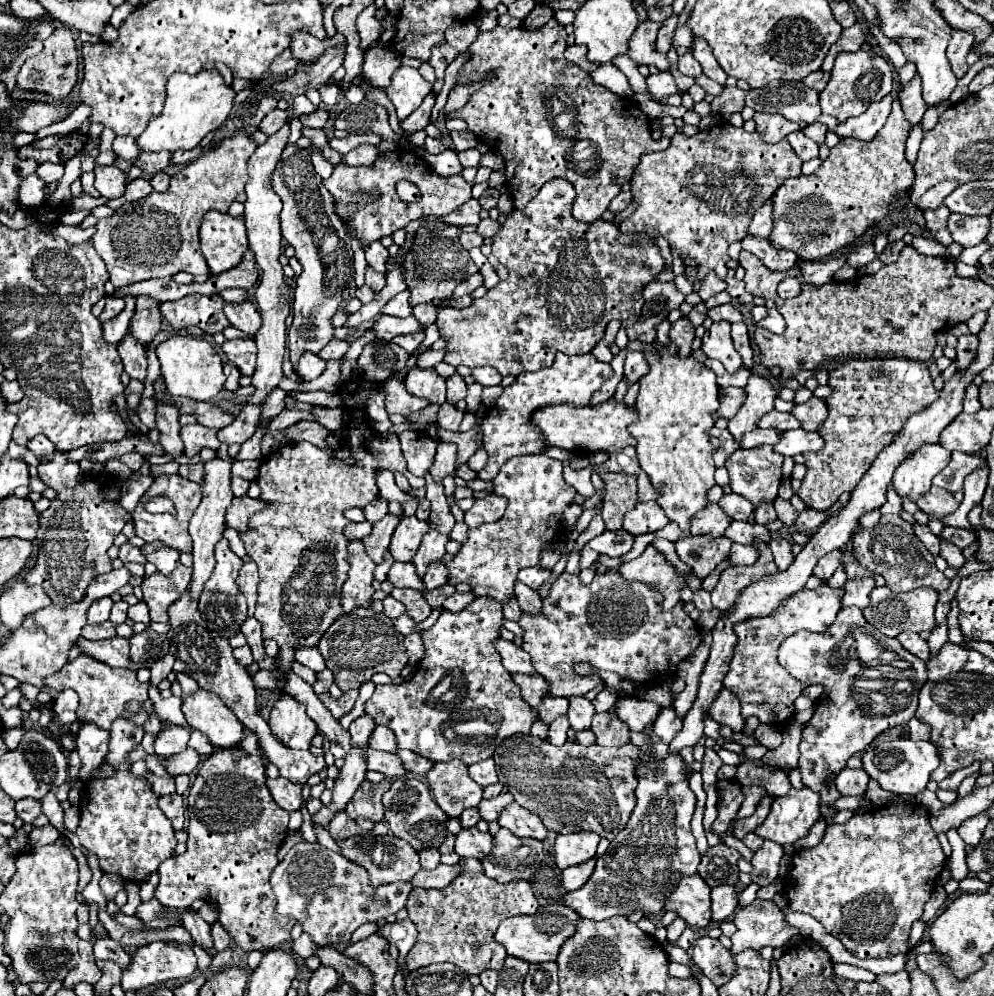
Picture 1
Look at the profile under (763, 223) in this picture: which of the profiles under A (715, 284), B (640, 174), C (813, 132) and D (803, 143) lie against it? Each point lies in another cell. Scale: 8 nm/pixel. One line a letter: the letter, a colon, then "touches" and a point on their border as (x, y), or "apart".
A: apart
B: touches (755, 212)
C: apart
D: apart

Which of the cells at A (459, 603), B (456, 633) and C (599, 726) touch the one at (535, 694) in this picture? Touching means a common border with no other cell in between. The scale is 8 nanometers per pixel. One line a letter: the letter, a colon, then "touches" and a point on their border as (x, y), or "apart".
A: apart
B: touches (523, 698)
C: apart

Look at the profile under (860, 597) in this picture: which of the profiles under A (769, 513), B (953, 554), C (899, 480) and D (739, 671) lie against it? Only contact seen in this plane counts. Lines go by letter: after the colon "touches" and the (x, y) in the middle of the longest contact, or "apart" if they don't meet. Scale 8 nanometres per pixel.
A: apart
B: apart
C: apart
D: touches (842, 597)

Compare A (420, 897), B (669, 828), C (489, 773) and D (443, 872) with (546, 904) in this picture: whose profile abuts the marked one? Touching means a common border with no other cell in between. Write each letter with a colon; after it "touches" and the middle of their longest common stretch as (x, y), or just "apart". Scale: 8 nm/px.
A: touches (516, 915)
B: touches (570, 907)
C: apart
D: apart

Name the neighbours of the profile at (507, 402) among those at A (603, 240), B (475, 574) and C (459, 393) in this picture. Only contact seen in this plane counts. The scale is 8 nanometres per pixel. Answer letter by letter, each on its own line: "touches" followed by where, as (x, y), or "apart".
A: touches (553, 361)
B: touches (513, 457)
C: apart

